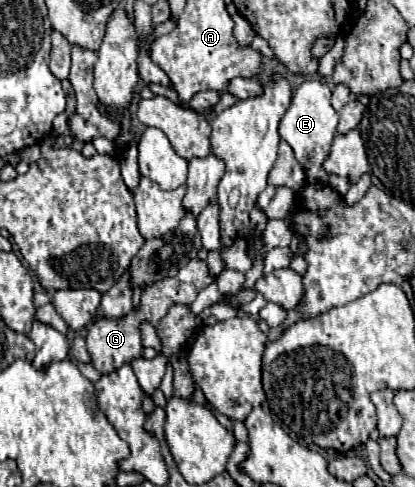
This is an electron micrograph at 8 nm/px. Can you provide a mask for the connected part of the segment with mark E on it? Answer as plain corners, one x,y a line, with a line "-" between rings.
318,79
304,81
294,91
292,103
278,125
280,139
284,139
292,147
296,161
302,165
308,177
308,183
322,183
322,185
328,183
328,173
322,169
322,161
326,161
326,153
330,153
330,145
336,133
336,123
338,123
338,113
330,105
330,95
332,91
328,89
326,83

